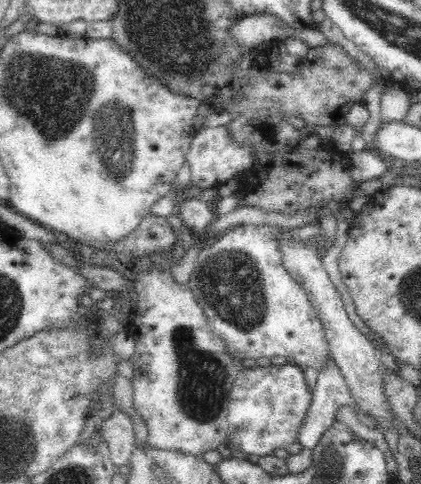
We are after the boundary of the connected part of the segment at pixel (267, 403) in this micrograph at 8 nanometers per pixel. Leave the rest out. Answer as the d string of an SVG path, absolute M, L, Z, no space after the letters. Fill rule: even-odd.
M287 362L284 366L260 366L240 370L229 396L227 441L247 455L266 456L297 442L311 403L305 370Z

